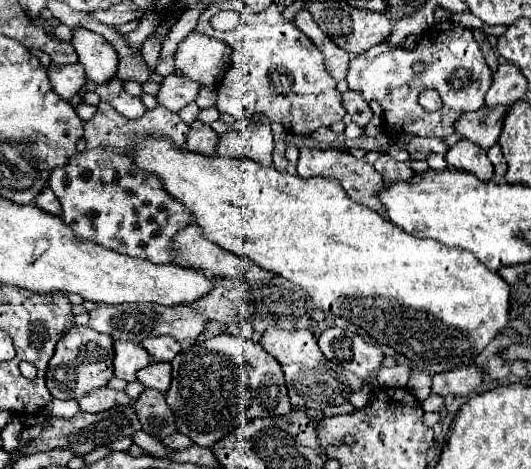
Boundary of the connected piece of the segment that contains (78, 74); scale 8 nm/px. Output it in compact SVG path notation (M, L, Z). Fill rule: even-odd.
M52 63L48 67L48 75L50 75L52 87L56 89L56 93L60 97L64 97L66 101L72 99L72 95L76 95L86 83L84 65L80 65L80 63L72 63L72 65L54 65Z

